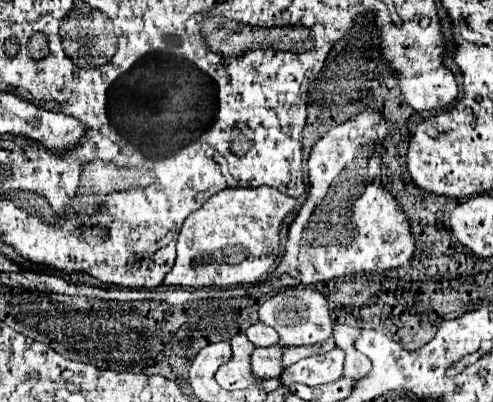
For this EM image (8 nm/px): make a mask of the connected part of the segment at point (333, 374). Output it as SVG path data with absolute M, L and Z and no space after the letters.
M339 348L303 358L301 362L295 362L291 368L287 368L281 374L281 384L289 386L293 382L307 384L307 386L319 386L327 382L335 382L343 376L343 352Z

